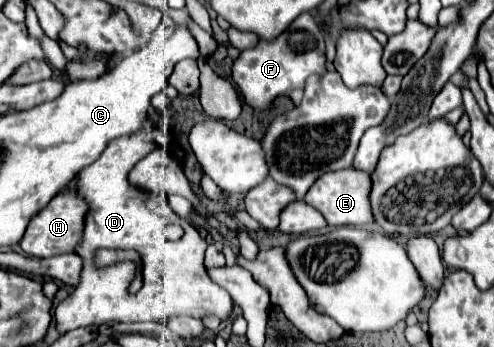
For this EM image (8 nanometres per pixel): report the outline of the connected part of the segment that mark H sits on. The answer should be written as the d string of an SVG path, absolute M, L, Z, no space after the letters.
M78 192L58 194L40 214L36 214L36 218L32 218L24 238L20 242L20 248L26 254L36 256L36 258L52 258L58 254L76 252L76 246L80 244L80 238L82 238L88 208L90 208L88 202Z

